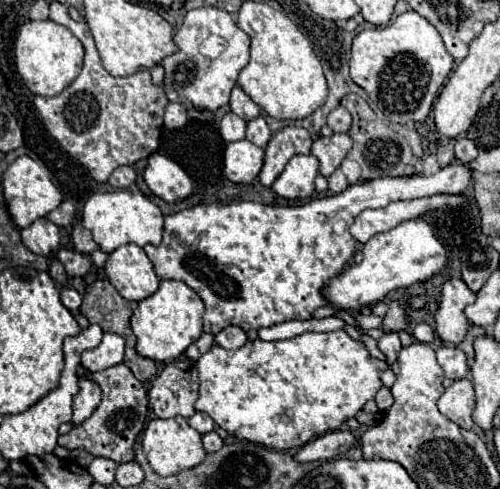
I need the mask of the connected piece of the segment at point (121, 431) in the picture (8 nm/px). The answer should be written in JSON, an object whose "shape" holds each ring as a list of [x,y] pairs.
{"shape":[[[117,364],[111,368],[105,368],[101,372],[89,372],[89,380],[97,382],[101,388],[101,404],[91,414],[89,420],[85,420],[79,426],[73,426],[73,430],[65,436],[59,436],[59,446],[67,450],[81,448],[93,456],[107,456],[121,462],[133,460],[133,444],[139,436],[139,432],[145,426],[147,414],[149,414],[149,398],[143,384],[133,376],[133,372],[125,364]]]}

